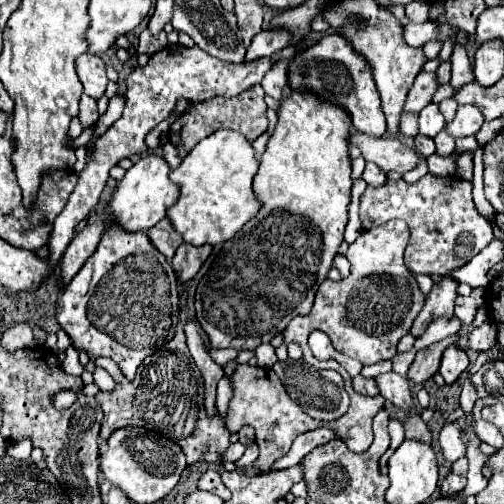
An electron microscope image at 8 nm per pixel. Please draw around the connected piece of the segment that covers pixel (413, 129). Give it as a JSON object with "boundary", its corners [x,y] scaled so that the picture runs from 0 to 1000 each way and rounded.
{"boundary":[[[800,226],[792,262],[800,270],[827,270],[827,226]]]}

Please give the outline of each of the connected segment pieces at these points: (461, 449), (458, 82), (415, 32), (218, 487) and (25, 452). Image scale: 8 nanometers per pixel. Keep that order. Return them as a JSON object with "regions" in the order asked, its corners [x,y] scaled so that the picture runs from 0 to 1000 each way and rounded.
{"regions":[[[[907,833],[879,841],[879,849],[871,857],[871,885],[879,893],[883,913],[891,913],[891,917],[903,917],[915,905],[923,905],[923,885],[915,877],[915,845]]],[[[903,67],[895,71],[899,79],[899,107],[895,107],[895,127],[899,127],[899,147],[895,147],[895,171],[903,179],[911,179],[915,171],[938,163],[938,135],[935,135],[935,123],[923,107],[923,91],[911,91],[903,87]]],[[[855,40],[843,48],[804,48],[800,52],[800,75],[812,91],[839,91],[851,79],[875,79],[883,83],[895,63],[891,48],[863,52]]],[[[411,933],[411,937],[403,937],[403,944],[395,948],[395,968],[399,968],[399,972],[411,972],[411,976],[419,976],[419,980],[431,980],[431,984],[438,984],[442,992],[454,992],[454,988],[458,988],[458,976],[442,964],[438,944],[435,944],[431,933]]],[[[42,871],[20,881],[14,901],[32,913],[54,915],[63,895],[63,879],[58,871]]]]}

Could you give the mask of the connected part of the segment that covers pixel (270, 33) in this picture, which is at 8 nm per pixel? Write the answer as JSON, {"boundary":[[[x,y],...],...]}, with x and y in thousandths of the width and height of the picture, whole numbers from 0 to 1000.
{"boundary":[[[522,60],[510,67],[510,75],[498,79],[498,91],[486,107],[486,123],[506,123],[514,115],[538,111],[550,99],[565,95],[573,87],[577,71],[565,60]]]}

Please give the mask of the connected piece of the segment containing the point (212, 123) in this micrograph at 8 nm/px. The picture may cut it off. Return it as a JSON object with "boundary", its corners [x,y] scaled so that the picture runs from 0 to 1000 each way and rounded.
{"boundary":[[[518,167],[486,179],[482,187],[466,190],[466,194],[419,194],[411,202],[391,202],[383,206],[383,222],[363,226],[355,238],[347,238],[347,246],[335,254],[335,282],[343,290],[351,290],[355,310],[363,313],[391,282],[399,282],[407,270],[423,266],[435,254],[458,254],[466,262],[478,262],[490,278],[506,278],[510,270],[518,270],[530,258],[530,230],[526,230],[526,202],[522,202],[522,175]]]}

